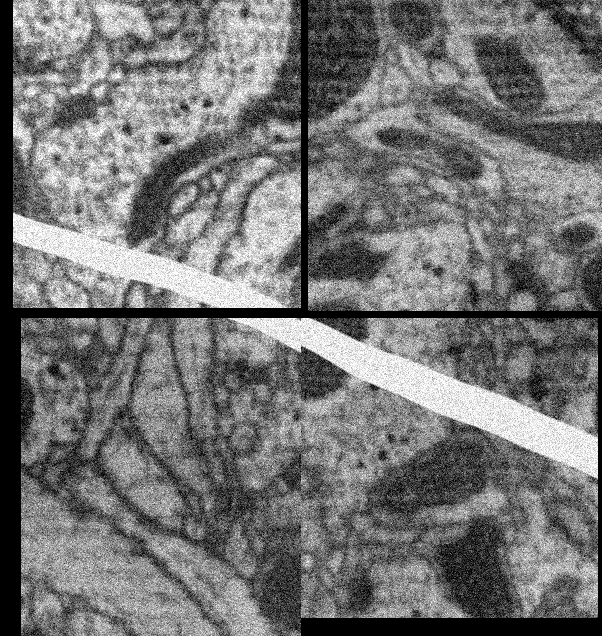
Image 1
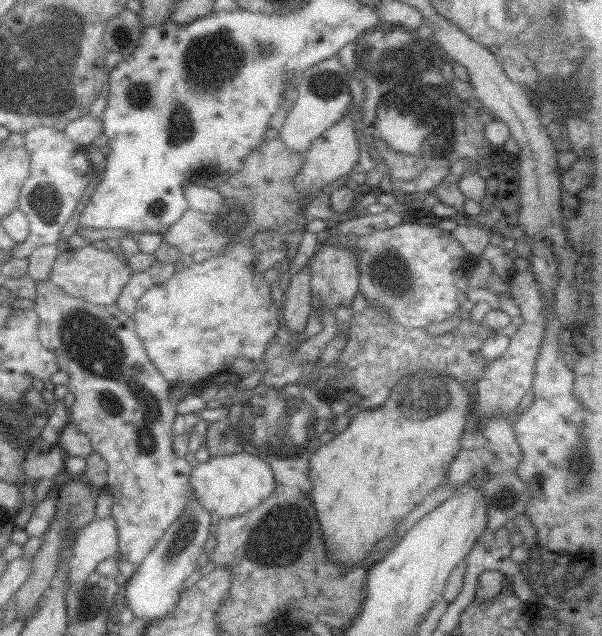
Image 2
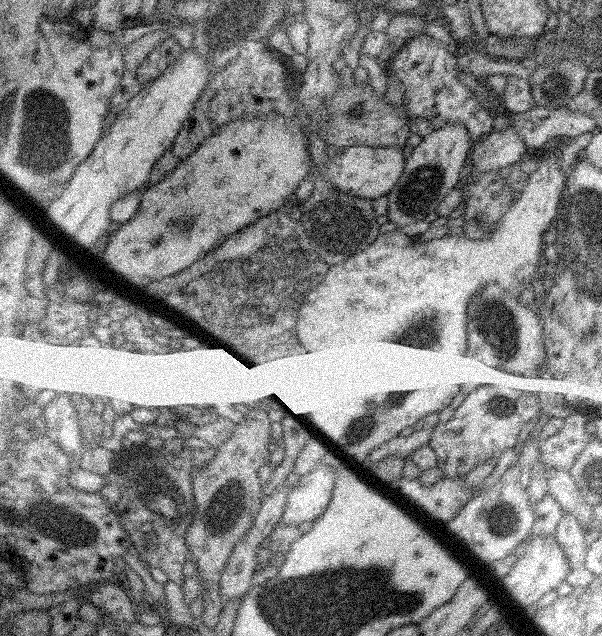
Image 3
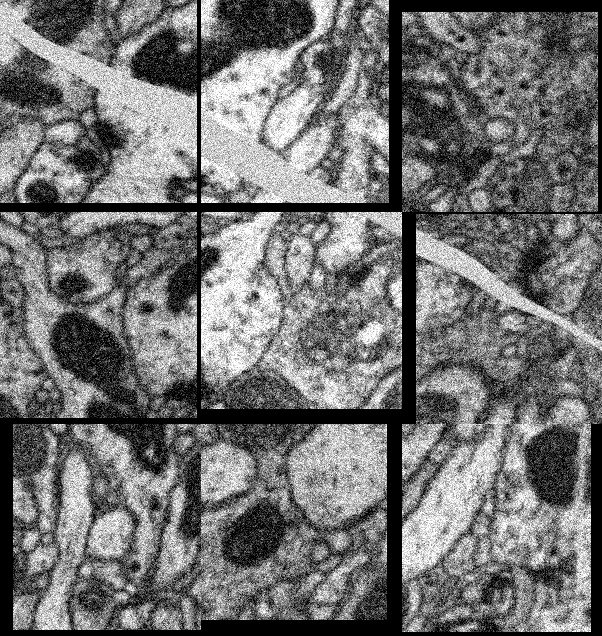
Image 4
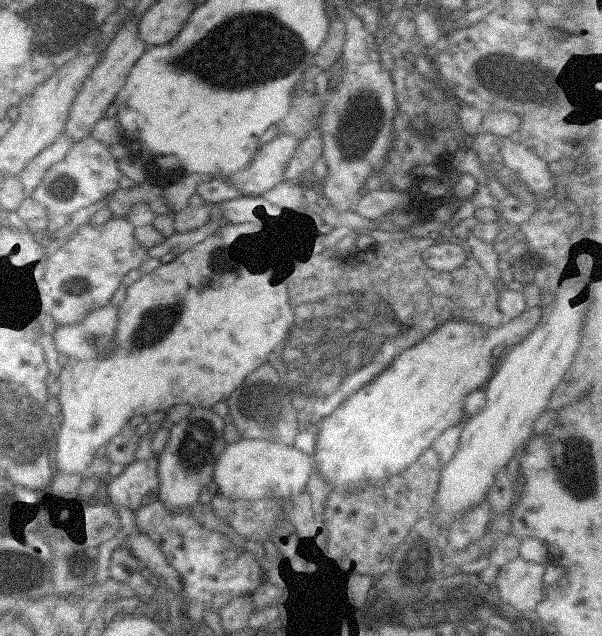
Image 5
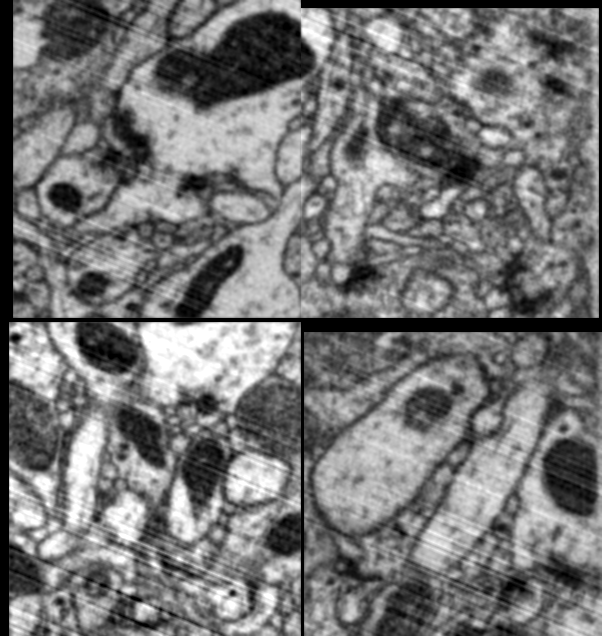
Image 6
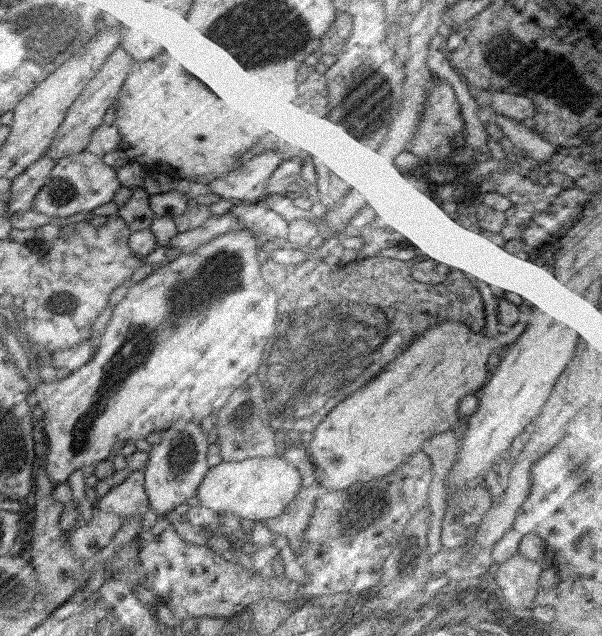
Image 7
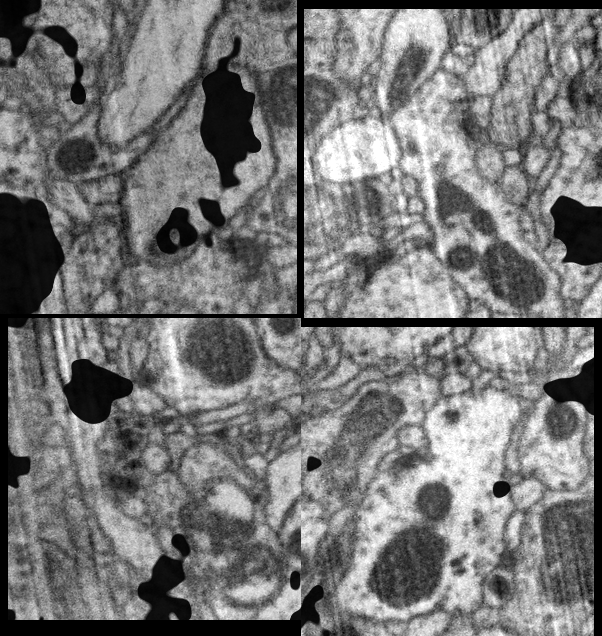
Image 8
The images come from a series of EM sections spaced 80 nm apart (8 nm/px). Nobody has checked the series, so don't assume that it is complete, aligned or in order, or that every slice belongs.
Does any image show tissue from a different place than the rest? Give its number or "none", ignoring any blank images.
1

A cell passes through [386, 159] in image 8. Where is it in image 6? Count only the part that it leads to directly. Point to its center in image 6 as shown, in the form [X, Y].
[251, 478]

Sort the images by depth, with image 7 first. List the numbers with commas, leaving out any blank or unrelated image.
7, 5, 3, 6, 4, 2, 8

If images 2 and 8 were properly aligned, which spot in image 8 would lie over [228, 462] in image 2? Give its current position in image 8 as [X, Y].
[360, 175]

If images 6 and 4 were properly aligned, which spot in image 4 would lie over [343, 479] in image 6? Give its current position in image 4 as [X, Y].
[316, 466]

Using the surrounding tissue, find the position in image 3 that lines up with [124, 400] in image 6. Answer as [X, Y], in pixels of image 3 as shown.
[489, 253]

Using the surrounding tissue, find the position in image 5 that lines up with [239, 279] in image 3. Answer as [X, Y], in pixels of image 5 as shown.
[355, 343]

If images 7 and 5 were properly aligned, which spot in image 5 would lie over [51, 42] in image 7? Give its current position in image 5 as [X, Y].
[56, 34]

